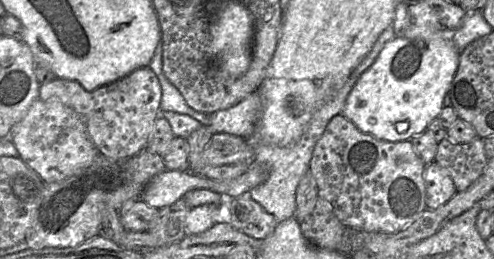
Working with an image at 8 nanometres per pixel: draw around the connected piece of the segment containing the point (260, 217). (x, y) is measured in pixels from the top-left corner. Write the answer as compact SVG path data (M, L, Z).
M249 192L230 198L231 225L256 239L264 240L275 230L278 221Z

